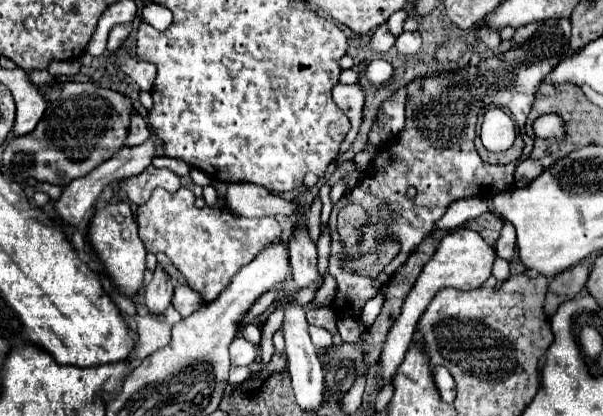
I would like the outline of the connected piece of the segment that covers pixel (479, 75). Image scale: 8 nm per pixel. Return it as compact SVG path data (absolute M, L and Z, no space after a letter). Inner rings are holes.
M549 19L541 23L533 37L523 45L511 47L509 51L495 57L487 57L479 61L479 65L467 65L463 69L445 71L431 77L417 77L413 83L409 83L405 127L397 133L395 143L389 145L387 151L379 151L379 155L373 159L373 167L361 179L359 189L353 189L343 197L343 203L363 205L367 211L371 211L371 215L377 215L381 205L389 205L393 235L397 235L401 251L377 277L357 275L349 267L341 265L345 261L345 249L337 233L337 225L333 225L329 273L337 281L337 291L331 309L339 319L361 317L363 305L371 297L375 297L381 285L391 279L391 275L403 265L403 261L407 261L411 249L417 247L423 237L433 231L435 221L443 217L453 201L463 197L481 197L483 191L499 193L513 185L515 167L487 165L475 151L473 139L477 115L483 107L491 103L501 103L501 107L507 107L513 119L521 127L525 127L527 115L535 99L535 91L569 51L569 37L569 19ZM410 186L417 191L414 199L406 196Z

